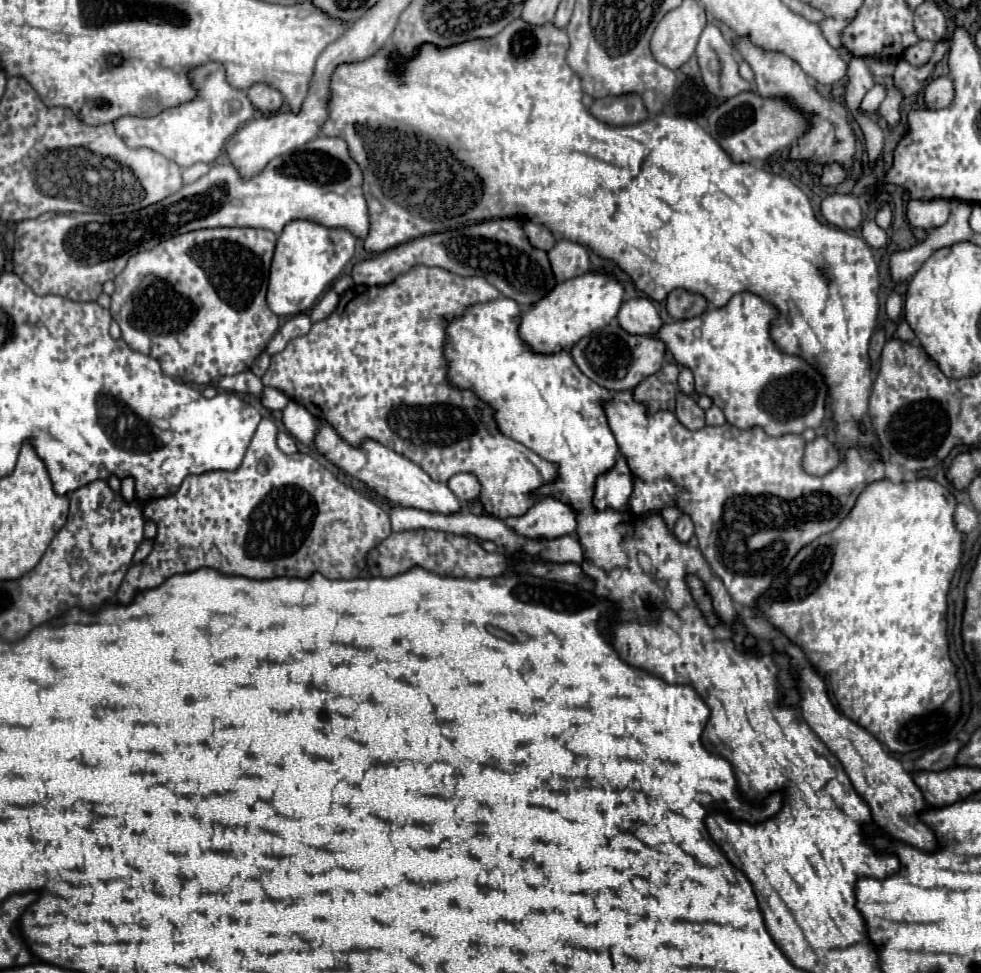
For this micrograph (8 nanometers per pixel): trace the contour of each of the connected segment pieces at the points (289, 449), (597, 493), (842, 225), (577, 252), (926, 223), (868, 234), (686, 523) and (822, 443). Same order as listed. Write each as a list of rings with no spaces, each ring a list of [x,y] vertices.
[[[278,433],[278,447],[284,451],[284,453],[296,453],[296,439],[288,433]]]
[[[618,455],[614,467],[598,475],[594,485],[592,507],[596,511],[606,511],[606,509],[620,511],[628,501],[628,493],[632,493],[632,475],[624,457]]]
[[[832,193],[826,199],[822,199],[820,211],[822,217],[838,229],[856,229],[862,221],[860,205],[852,195]]]
[[[558,241],[548,251],[548,259],[556,281],[566,281],[566,279],[584,275],[590,267],[586,247],[572,241]]]
[[[936,199],[944,205],[936,205],[936,203],[930,203],[928,201],[910,201],[908,203],[908,209],[906,209],[906,217],[910,221],[912,227],[920,227],[920,229],[926,229],[926,231],[932,231],[940,225],[944,225],[948,221],[948,215],[950,215],[950,201],[944,201],[944,199]]]
[[[866,221],[862,227],[862,235],[872,249],[880,249],[886,245],[886,231],[882,231],[874,221]]]
[[[680,515],[676,527],[674,527],[674,537],[680,541],[680,543],[688,543],[688,539],[692,537],[694,533],[694,525],[690,521],[688,515]]]
[[[816,437],[814,441],[806,443],[802,467],[808,475],[826,475],[838,463],[840,463],[840,455],[836,449],[832,449],[832,443],[826,437]]]

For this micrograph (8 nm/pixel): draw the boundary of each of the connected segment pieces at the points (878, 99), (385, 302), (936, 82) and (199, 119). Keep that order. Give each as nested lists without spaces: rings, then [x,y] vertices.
[[[876,83],[876,85],[864,95],[864,101],[862,101],[860,109],[866,111],[866,113],[874,113],[874,111],[880,107],[880,103],[884,101],[884,97],[886,97],[886,85]]]
[[[414,265],[388,285],[354,285],[340,295],[340,303],[330,317],[314,323],[306,335],[292,339],[284,351],[272,357],[262,381],[266,387],[284,391],[314,417],[332,425],[352,447],[360,447],[366,439],[378,441],[408,457],[440,483],[462,471],[476,475],[482,485],[480,503],[488,515],[500,519],[520,517],[538,501],[536,491],[558,479],[558,465],[544,461],[528,447],[506,437],[498,429],[496,411],[488,403],[478,399],[472,389],[462,391],[450,383],[448,361],[444,357],[448,323],[460,319],[468,307],[498,297],[500,291],[482,277],[460,277],[426,265]]]
[[[946,75],[936,77],[926,85],[924,101],[926,101],[928,109],[944,109],[944,107],[948,107],[952,97],[954,97],[954,85],[952,85],[952,79],[946,77]]]
[[[210,61],[206,65],[194,67],[188,71],[188,79],[192,81],[192,87],[198,91],[188,103],[182,103],[178,107],[168,107],[152,117],[124,115],[114,121],[116,133],[124,139],[128,147],[152,149],[176,161],[180,167],[190,167],[198,161],[214,163],[222,155],[226,141],[246,121],[254,117],[256,109],[252,107],[252,103],[248,101],[242,89],[236,89],[226,81],[222,63]]]

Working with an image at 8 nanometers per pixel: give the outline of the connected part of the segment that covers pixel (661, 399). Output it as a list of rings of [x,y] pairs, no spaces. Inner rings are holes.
[[[674,363],[664,365],[658,373],[654,373],[652,377],[646,377],[634,389],[634,397],[642,401],[650,413],[658,409],[672,411],[676,401],[676,373],[678,373],[678,365]]]

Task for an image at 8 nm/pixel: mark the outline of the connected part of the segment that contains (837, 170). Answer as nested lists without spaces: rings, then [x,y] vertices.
[[[828,163],[828,165],[824,165],[824,169],[822,169],[820,185],[822,185],[822,187],[836,187],[836,185],[840,185],[844,179],[846,179],[846,173],[844,173],[842,165]]]

